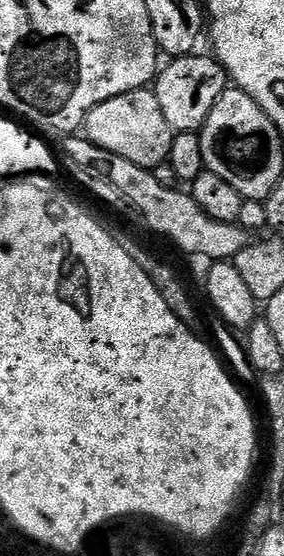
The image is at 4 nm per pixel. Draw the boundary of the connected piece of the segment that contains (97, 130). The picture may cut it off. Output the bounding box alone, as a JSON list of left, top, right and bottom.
[81,88,176,171]

